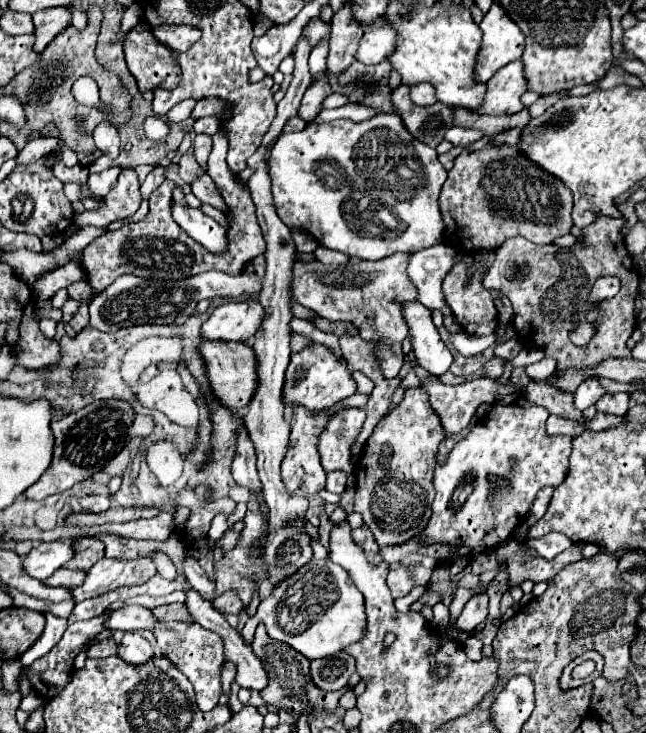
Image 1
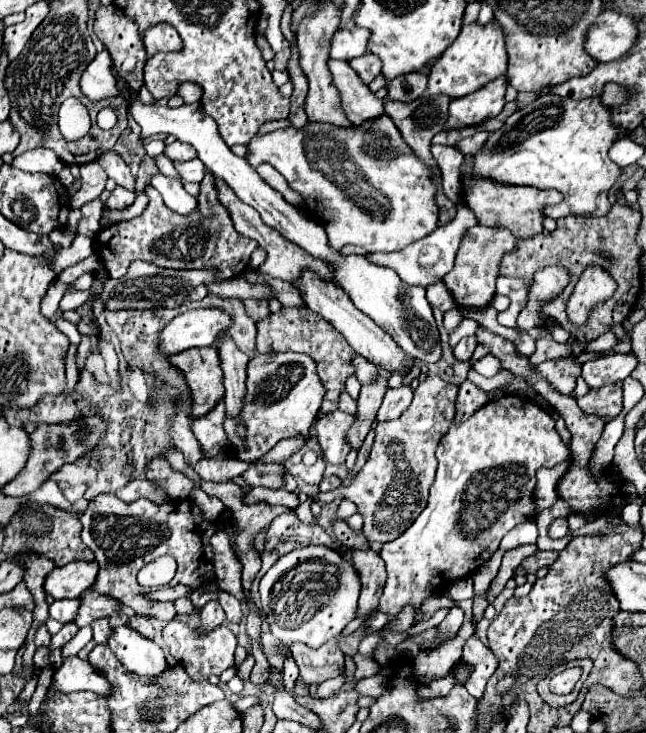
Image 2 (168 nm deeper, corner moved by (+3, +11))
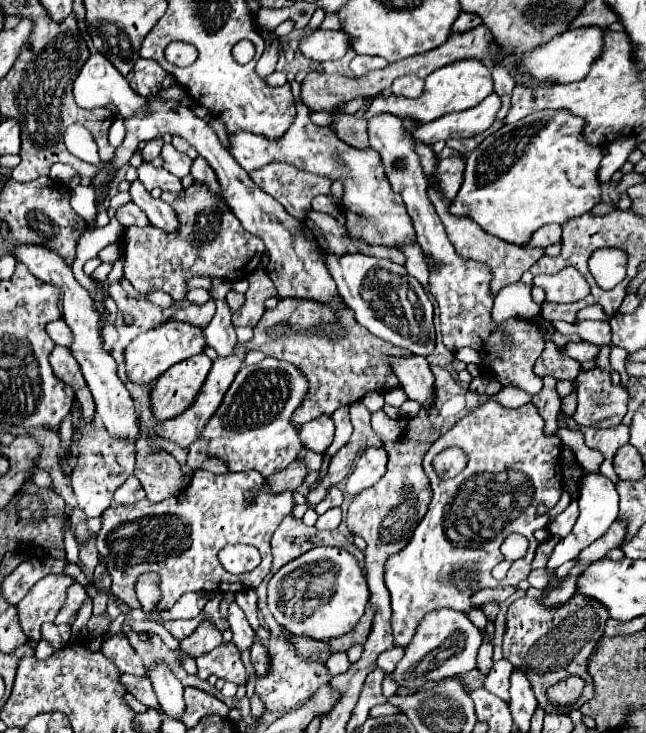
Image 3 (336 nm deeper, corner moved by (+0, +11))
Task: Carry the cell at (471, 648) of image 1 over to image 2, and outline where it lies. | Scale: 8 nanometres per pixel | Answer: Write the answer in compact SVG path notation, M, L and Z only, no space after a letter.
M472 636L472 638L464 644L462 658L474 666L472 676L468 678L468 682L466 682L464 686L466 686L466 690L468 690L470 694L474 694L476 698L480 698L480 696L484 694L484 688L486 688L488 678L490 678L490 676L496 672L496 668L498 668L498 658L494 656L488 646L484 646L484 644L480 642L478 636Z

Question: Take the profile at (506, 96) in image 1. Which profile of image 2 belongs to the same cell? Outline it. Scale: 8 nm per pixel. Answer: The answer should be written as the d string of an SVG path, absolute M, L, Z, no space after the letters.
M506 76L486 84L478 92L452 100L448 108L448 120L444 130L478 126L490 118L496 118L504 108L504 92L506 92Z

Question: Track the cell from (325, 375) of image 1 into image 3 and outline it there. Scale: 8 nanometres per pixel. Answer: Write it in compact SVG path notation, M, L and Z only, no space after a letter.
M267 356L259 364L243 366L237 372L233 384L229 386L221 406L217 408L217 412L213 414L213 418L205 426L205 432L201 432L199 440L189 446L187 466L191 470L205 468L205 470L211 470L215 474L225 472L225 468L229 468L231 472L257 470L265 478L275 474L277 470L287 468L293 460L299 458L299 454L305 448L301 438L299 438L299 426L295 426L291 422L291 418L293 418L293 412L299 408L299 404L305 400L307 392L309 392L307 376L291 362L281 362L281 360L275 360L275 358Z

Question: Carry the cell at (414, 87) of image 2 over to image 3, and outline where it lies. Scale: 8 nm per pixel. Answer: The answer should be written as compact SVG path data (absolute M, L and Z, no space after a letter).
M401 76L393 82L391 90L393 90L393 94L405 96L405 98L417 98L417 96L421 96L423 86L425 86L423 80L417 76Z

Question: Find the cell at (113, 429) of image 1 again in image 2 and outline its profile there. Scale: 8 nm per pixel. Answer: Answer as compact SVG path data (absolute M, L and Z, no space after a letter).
M90 412L84 420L76 420L76 422L68 424L68 426L64 426L64 424L56 424L56 426L54 424L40 424L30 434L30 456L26 460L26 466L22 468L22 474L18 474L10 484L6 484L2 488L2 492L6 496L26 496L26 494L32 494L64 462L70 464L78 456L90 452L96 446L96 442L100 440L100 436L102 436L104 430L106 430L106 424L94 412Z

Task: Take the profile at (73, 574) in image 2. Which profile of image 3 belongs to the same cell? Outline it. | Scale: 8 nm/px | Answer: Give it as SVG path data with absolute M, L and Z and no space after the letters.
M49 574L41 578L17 604L19 626L25 632L27 640L31 642L41 640L41 624L55 620L57 612L65 604L69 584L73 582L75 582L73 576Z

